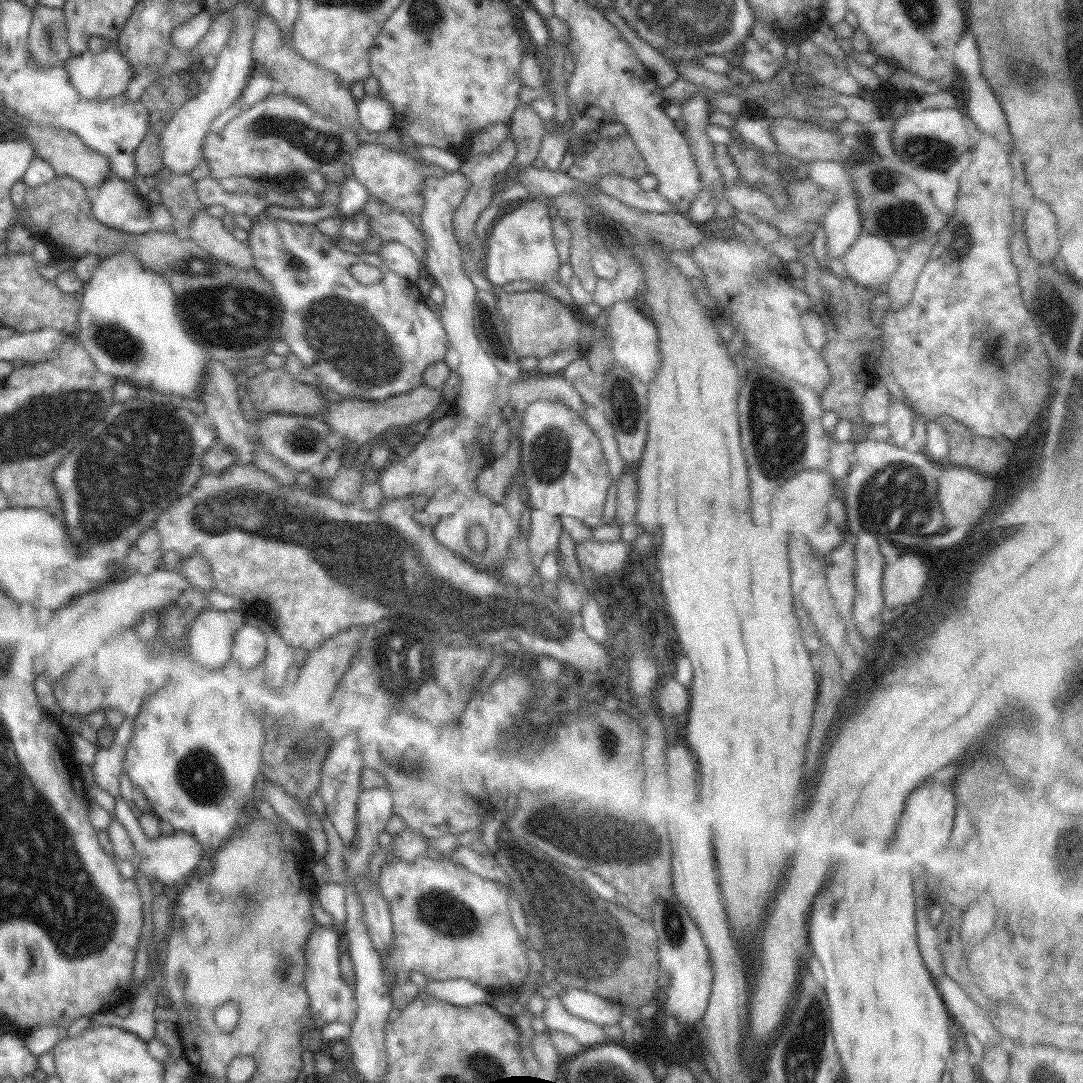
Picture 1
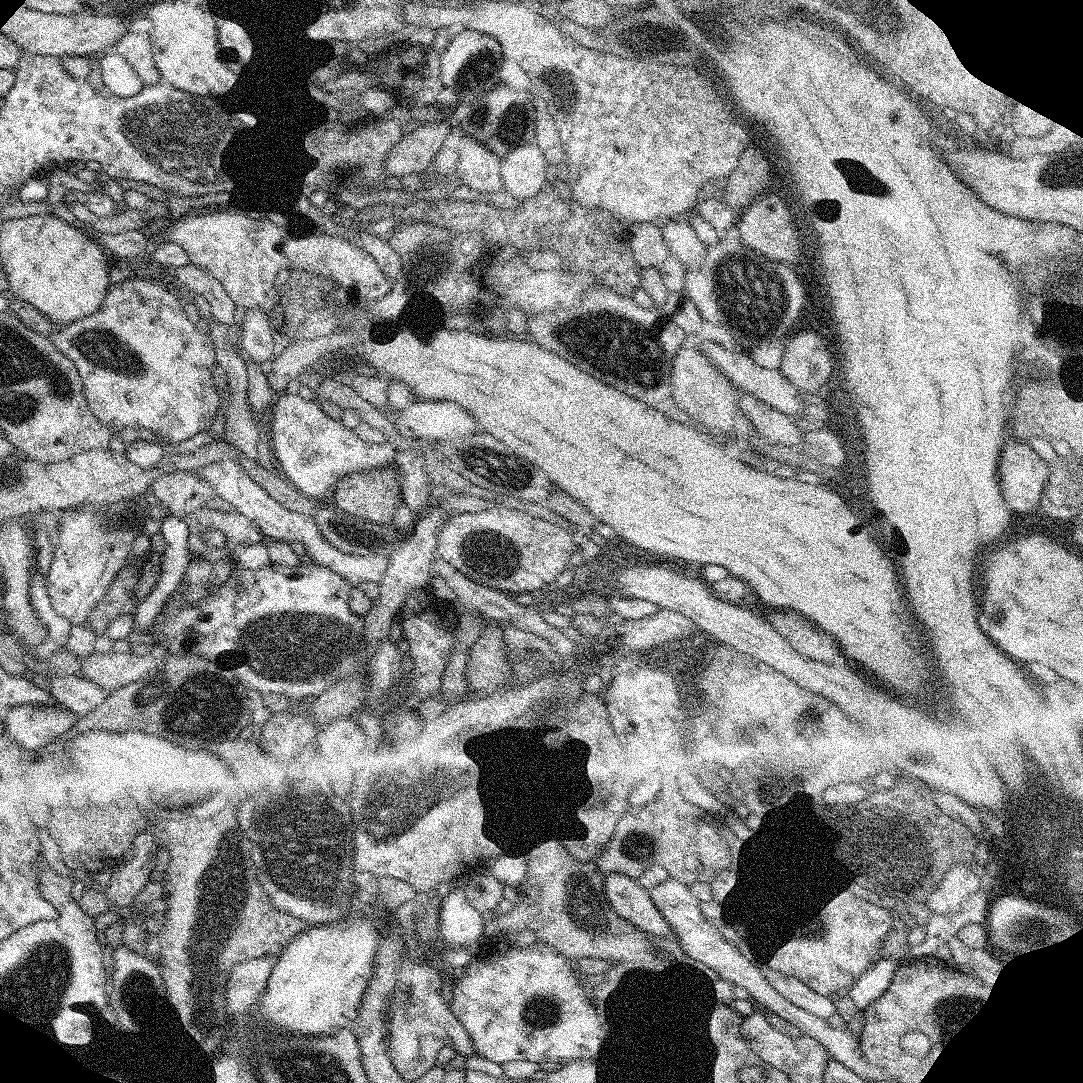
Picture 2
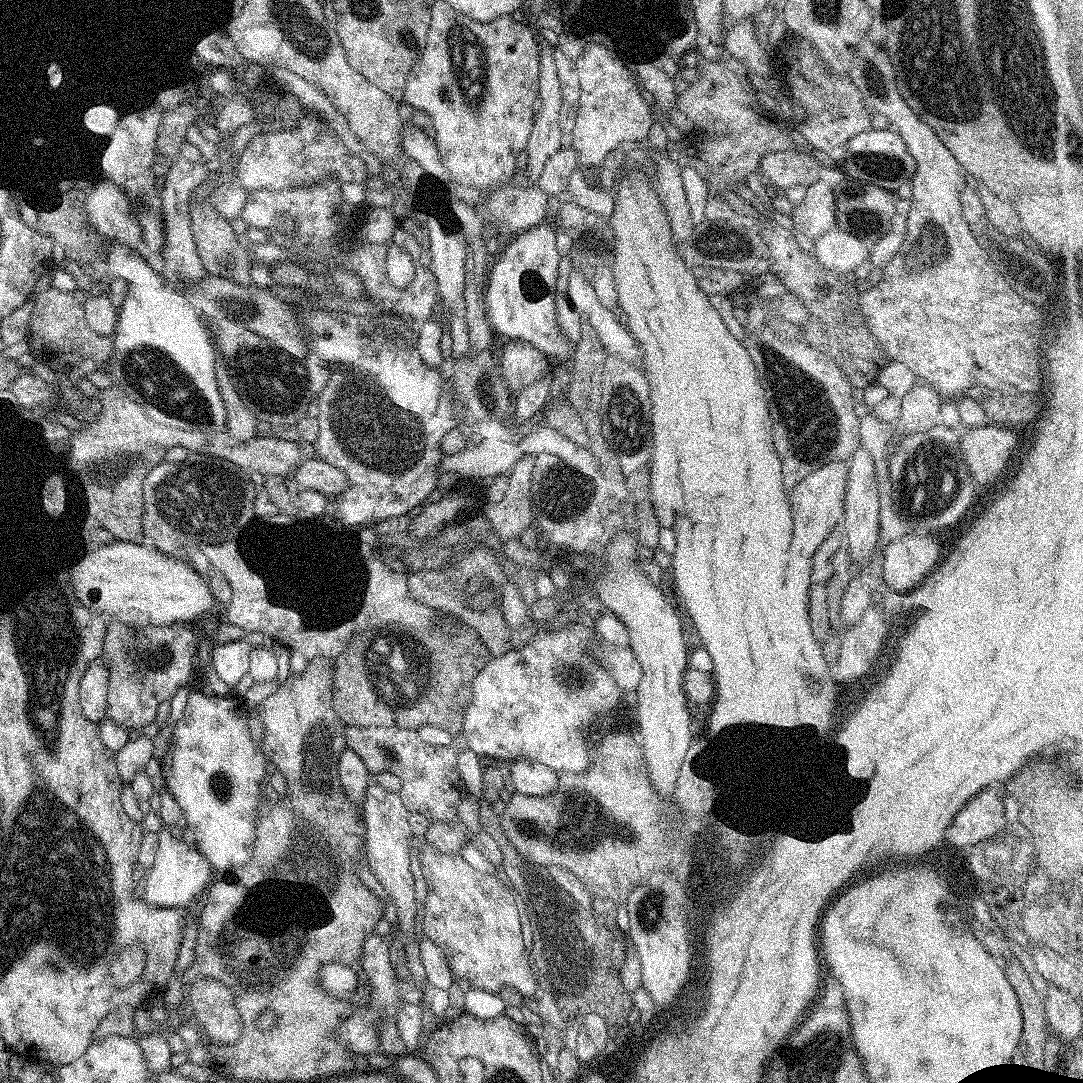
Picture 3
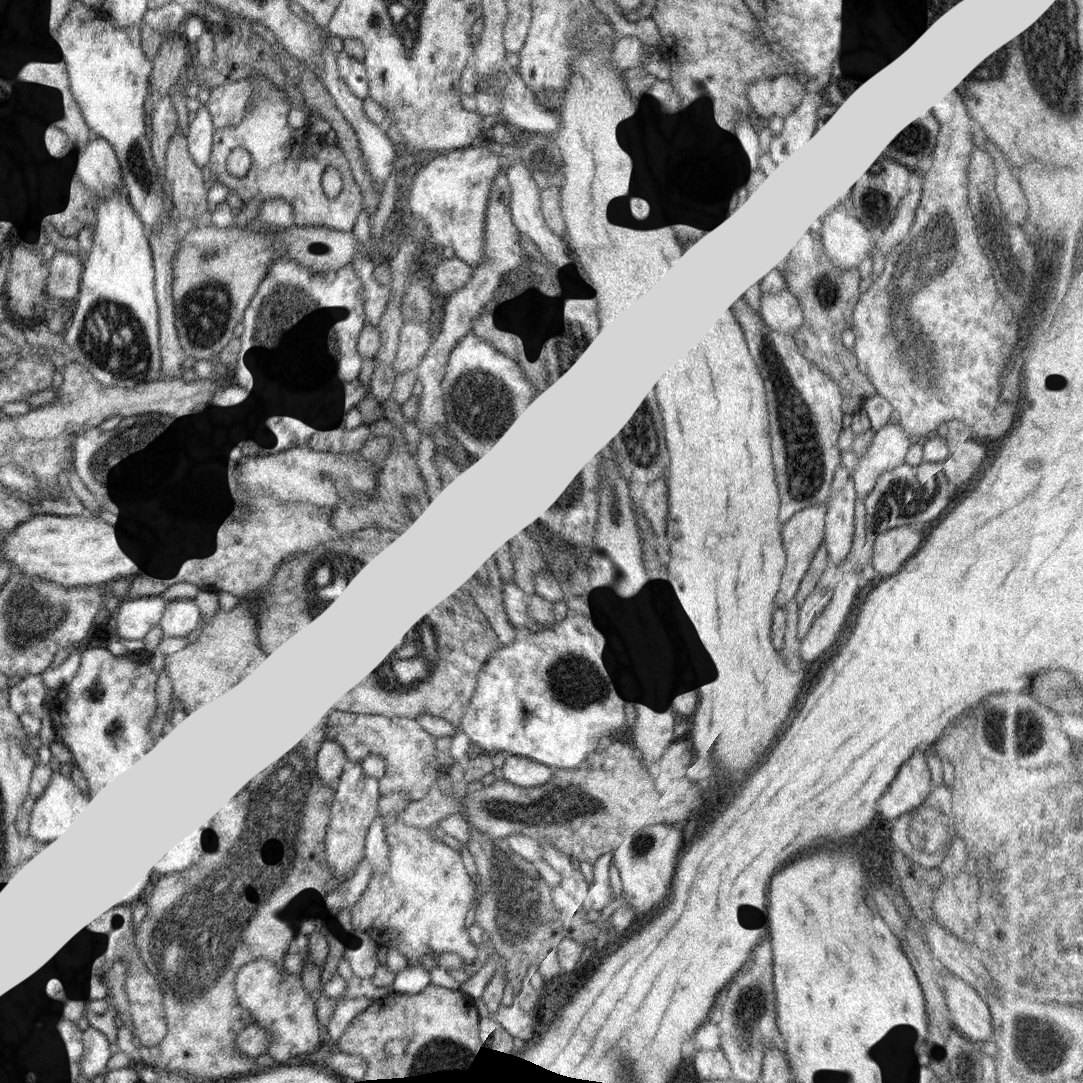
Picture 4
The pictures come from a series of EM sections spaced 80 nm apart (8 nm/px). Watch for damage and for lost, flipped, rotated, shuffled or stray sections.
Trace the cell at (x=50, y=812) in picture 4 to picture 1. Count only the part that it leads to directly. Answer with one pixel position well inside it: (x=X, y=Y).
(x=170, y=859)

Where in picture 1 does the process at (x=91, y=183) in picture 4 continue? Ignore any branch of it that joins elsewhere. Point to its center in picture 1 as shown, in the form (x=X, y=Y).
(x=117, y=204)

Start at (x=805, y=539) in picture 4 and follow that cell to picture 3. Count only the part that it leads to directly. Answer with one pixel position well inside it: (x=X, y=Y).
(x=818, y=503)

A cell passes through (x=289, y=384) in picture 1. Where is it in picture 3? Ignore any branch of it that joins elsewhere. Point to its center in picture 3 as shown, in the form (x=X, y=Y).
(x=95, y=476)

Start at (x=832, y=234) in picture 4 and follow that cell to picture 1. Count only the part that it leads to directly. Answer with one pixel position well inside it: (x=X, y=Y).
(x=872, y=261)

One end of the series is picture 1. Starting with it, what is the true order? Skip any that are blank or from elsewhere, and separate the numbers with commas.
1, 2, 3, 4

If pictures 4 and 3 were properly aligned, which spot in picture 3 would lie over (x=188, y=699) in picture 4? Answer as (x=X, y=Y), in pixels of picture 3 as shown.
(x=276, y=754)

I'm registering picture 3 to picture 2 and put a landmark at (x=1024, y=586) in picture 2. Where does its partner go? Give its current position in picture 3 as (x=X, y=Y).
(x=895, y=898)

